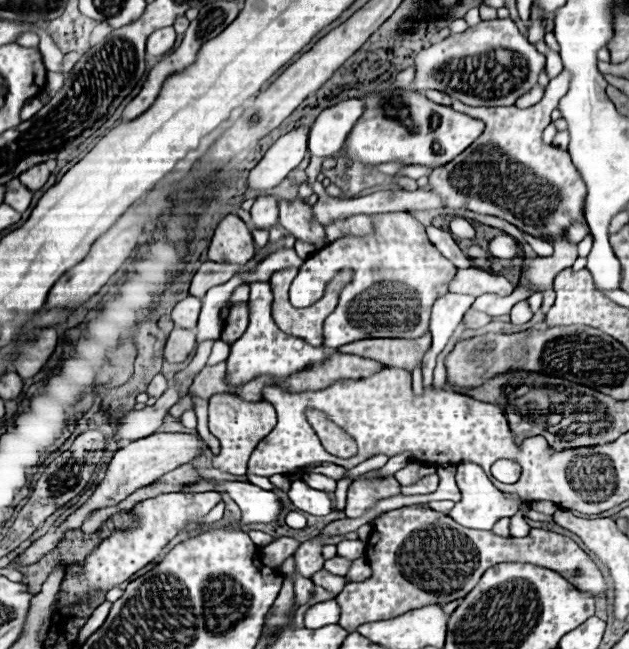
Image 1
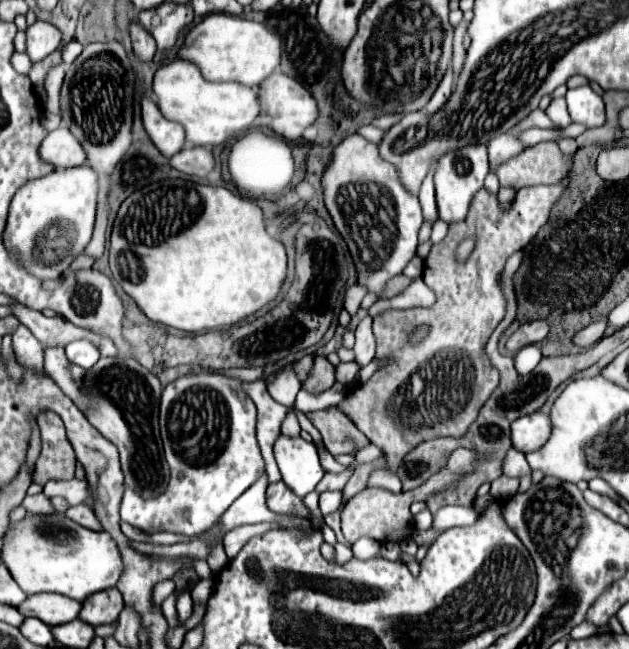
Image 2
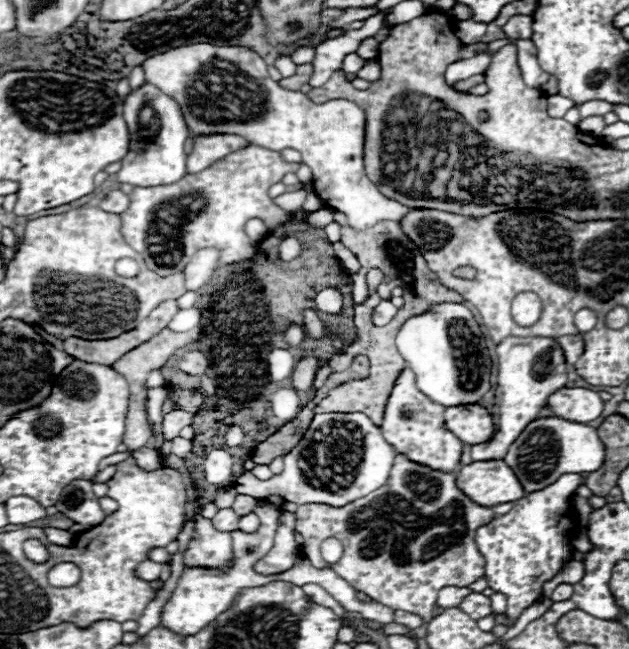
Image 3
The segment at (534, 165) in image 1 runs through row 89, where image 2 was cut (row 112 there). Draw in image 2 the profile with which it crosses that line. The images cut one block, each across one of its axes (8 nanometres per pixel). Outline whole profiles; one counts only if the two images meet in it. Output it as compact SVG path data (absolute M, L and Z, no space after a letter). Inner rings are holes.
M556 98L556 100L552 100L550 106L548 106L548 110L546 110L546 114L550 116L550 120L552 120L554 124L558 124L558 126L562 126L562 128L566 128L566 126L572 124L570 114L568 114L568 110L566 110L566 102L564 102L564 98Z

